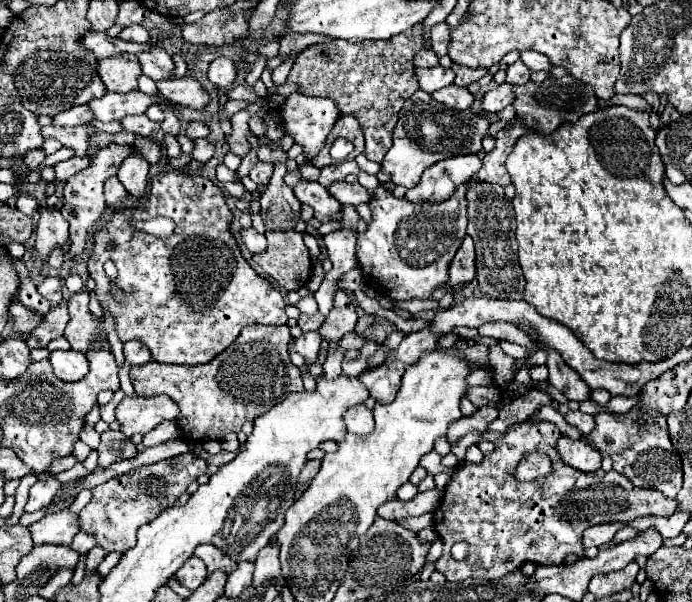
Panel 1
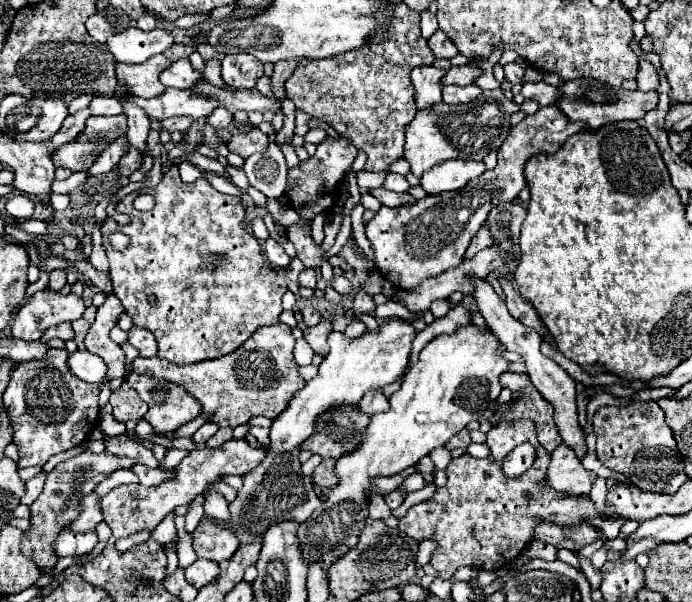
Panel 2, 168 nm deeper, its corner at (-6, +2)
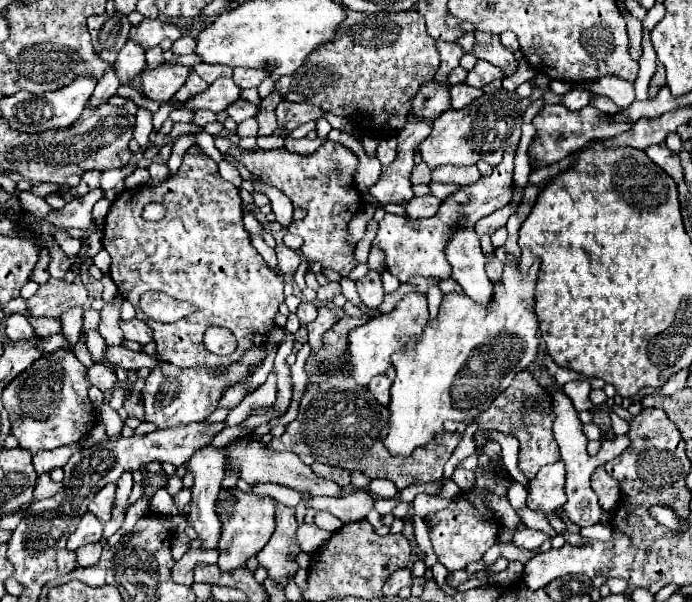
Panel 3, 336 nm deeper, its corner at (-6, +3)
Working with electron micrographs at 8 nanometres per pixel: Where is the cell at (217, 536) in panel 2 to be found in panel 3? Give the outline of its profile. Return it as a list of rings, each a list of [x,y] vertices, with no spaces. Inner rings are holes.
[[[204,447],[200,451],[196,451],[186,463],[184,467],[188,471],[192,471],[194,475],[194,485],[192,485],[192,501],[190,501],[190,515],[188,515],[188,523],[196,529],[198,539],[202,541],[200,549],[216,549],[220,535],[222,535],[222,521],[216,513],[216,501],[218,501],[218,493],[220,493],[220,483],[226,475],[226,457],[222,449],[214,449],[214,447]]]

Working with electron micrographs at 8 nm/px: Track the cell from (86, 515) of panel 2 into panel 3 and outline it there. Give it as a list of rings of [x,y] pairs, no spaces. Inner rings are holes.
[[[106,485],[102,491],[96,493],[96,497],[90,501],[88,505],[88,511],[94,513],[98,517],[98,521],[110,521],[112,517],[112,501],[114,501],[114,491],[116,491],[116,485]]]

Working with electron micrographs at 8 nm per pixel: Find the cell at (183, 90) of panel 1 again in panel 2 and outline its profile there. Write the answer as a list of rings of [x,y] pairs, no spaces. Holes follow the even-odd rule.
[[[200,82],[198,86],[194,86],[196,92],[204,94],[204,96],[210,96],[210,98],[216,98],[220,100],[220,106],[224,106],[228,112],[236,112],[236,110],[246,110],[246,112],[274,112],[278,114],[280,112],[280,106],[262,96],[258,90],[238,90],[238,92],[230,92],[230,90],[222,90],[222,88],[216,88],[208,82]]]

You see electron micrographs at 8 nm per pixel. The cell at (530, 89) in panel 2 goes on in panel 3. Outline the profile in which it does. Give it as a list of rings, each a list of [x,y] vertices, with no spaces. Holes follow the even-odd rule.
[[[574,89],[574,91],[568,91],[566,95],[562,95],[562,103],[568,107],[568,109],[582,109],[582,107],[586,107],[588,103],[590,103],[590,93],[588,91],[578,91],[578,89]]]

